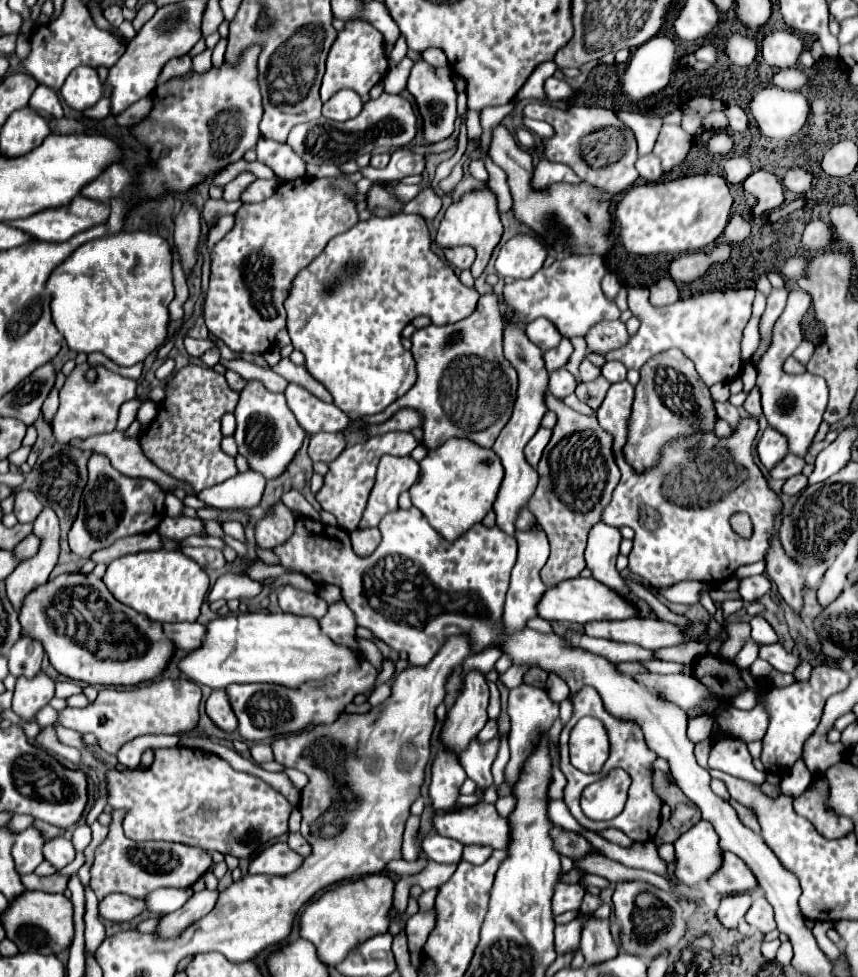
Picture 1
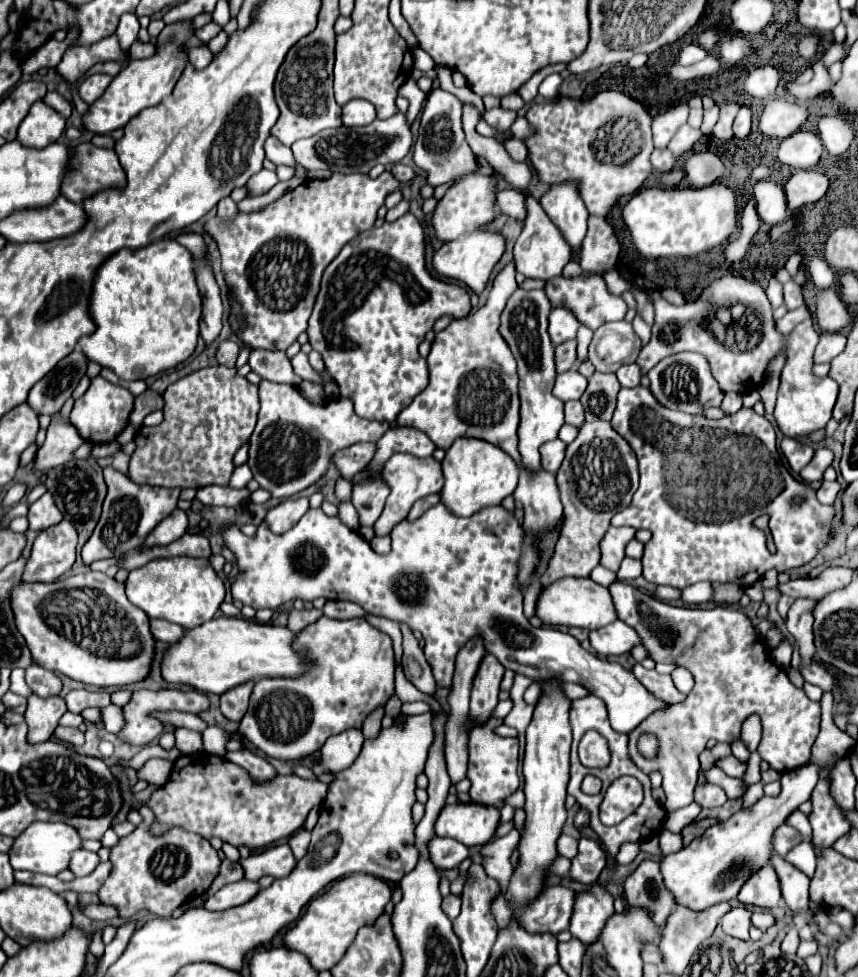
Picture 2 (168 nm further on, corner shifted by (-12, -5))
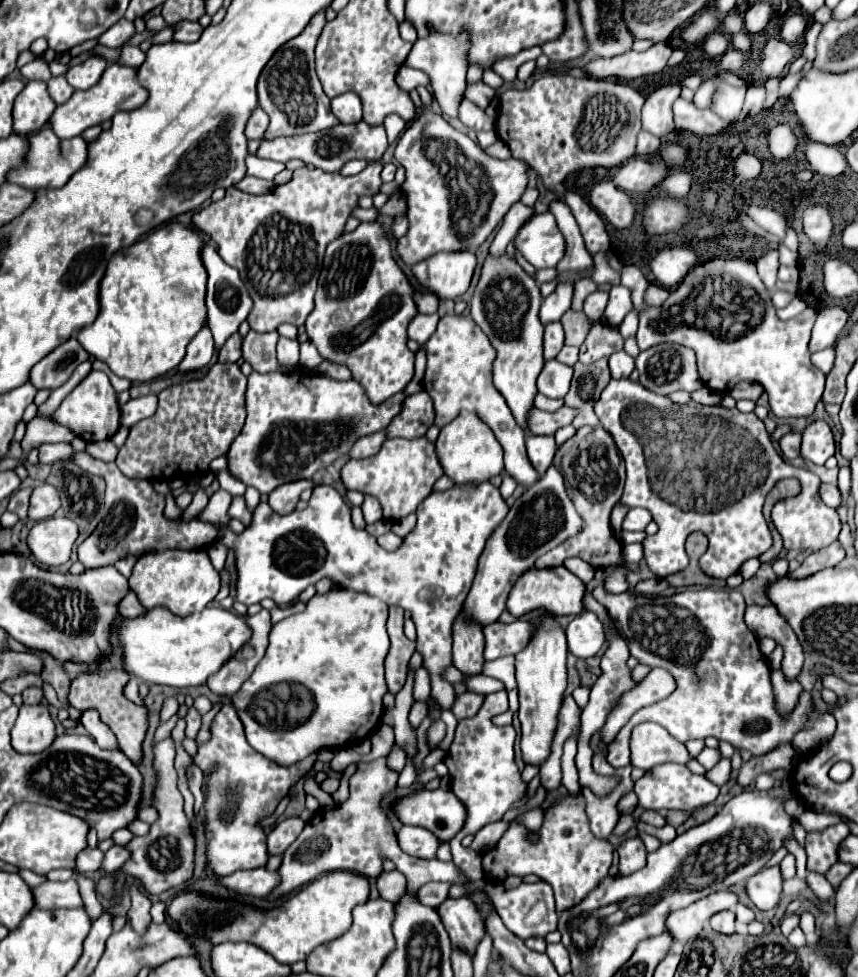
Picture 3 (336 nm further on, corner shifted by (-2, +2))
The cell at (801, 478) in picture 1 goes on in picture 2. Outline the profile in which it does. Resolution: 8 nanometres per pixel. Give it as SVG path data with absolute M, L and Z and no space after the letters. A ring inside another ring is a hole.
M823 481L821 487L817 489L817 499L821 503L825 503L825 505L831 505L837 499L839 491L841 491L841 483L839 481Z

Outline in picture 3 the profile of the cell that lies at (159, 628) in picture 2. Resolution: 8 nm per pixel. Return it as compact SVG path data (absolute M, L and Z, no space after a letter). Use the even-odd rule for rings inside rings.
M129 590L121 602L117 602L117 612L123 618L135 618L139 614L143 614L143 606L137 600L137 594L133 590Z

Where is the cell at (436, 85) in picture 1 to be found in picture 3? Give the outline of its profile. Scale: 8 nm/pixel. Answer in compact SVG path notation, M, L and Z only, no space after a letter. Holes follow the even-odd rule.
M421 112L417 122L411 122L409 128L401 134L397 148L395 148L397 162L405 168L405 182L401 186L401 192L407 200L407 218L409 228L405 236L397 240L397 256L403 260L403 264L413 266L417 262L427 260L429 256L437 254L439 250L475 250L485 240L485 234L489 236L493 228L503 220L507 210L521 200L525 188L527 188L527 164L517 158L499 160L489 156L479 144L475 144L469 136L463 132L457 132L451 128L439 114L435 112Z

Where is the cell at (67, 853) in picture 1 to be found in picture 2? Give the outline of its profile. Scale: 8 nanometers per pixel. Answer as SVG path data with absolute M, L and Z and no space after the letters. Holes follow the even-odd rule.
M77 849L77 853L73 853L71 861L69 861L69 869L73 871L75 877L83 877L87 873L91 873L99 863L97 853L85 851L85 849Z

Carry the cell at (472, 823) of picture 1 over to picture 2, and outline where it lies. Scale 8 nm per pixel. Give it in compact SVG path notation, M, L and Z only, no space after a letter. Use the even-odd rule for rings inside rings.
M455 803L441 809L435 823L435 833L439 837L451 837L467 847L475 847L489 843L497 827L499 809L493 809L493 805Z

